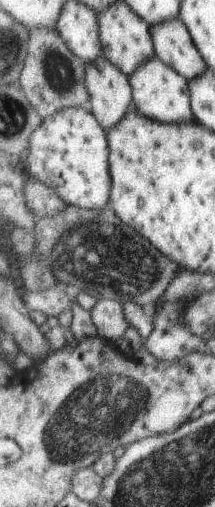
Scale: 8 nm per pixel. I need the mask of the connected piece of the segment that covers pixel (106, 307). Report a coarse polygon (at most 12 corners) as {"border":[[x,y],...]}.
{"border":[[96,297],[90,314],[97,335],[120,340],[130,328],[124,306]]}

